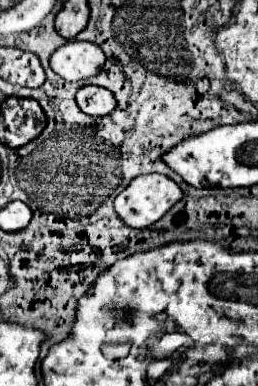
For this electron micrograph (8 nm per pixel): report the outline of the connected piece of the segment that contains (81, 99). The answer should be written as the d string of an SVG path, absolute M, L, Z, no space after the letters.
M92 84L78 90L76 102L78 102L80 110L84 110L90 116L106 116L116 106L116 98L106 88L92 86Z

